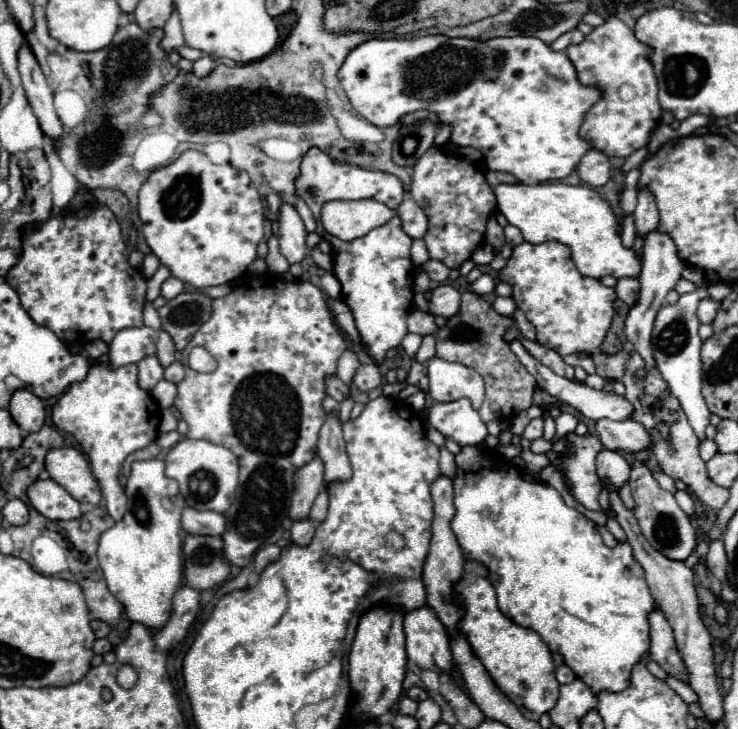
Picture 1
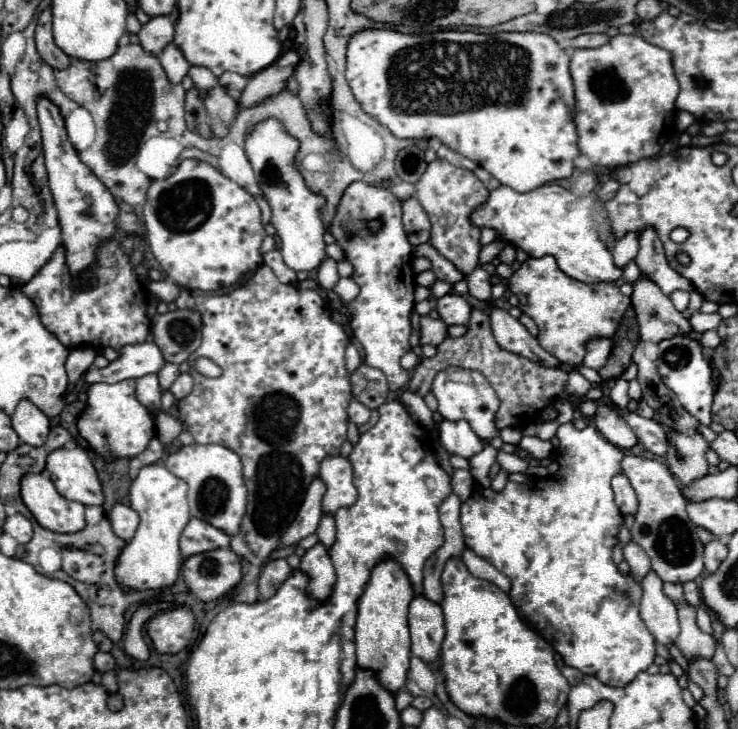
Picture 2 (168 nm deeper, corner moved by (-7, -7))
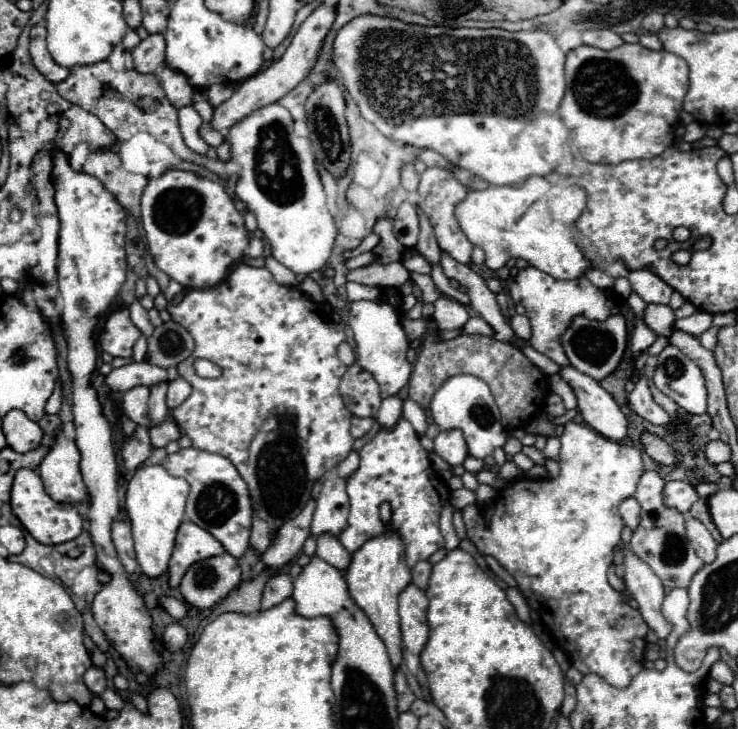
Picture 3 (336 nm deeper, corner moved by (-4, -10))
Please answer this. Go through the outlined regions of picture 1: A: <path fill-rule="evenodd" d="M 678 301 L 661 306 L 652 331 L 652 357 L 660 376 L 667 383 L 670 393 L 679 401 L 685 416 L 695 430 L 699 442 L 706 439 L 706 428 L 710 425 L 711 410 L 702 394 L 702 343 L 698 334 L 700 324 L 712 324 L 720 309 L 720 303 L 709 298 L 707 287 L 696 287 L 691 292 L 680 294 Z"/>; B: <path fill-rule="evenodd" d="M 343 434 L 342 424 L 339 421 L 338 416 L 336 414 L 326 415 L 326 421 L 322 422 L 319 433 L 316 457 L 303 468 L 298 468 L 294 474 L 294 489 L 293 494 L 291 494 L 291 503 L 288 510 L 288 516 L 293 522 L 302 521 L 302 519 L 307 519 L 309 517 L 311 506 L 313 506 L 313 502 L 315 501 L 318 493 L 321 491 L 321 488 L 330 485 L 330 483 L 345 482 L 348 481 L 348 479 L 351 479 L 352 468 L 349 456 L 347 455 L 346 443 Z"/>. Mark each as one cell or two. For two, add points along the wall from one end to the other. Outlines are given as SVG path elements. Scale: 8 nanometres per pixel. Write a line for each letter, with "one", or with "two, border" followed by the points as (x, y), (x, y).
A: two, border (708, 298), (702, 300), (696, 309), (696, 316), (700, 323)
B: two, border (316, 457), (323, 466), (323, 483), (325, 485)

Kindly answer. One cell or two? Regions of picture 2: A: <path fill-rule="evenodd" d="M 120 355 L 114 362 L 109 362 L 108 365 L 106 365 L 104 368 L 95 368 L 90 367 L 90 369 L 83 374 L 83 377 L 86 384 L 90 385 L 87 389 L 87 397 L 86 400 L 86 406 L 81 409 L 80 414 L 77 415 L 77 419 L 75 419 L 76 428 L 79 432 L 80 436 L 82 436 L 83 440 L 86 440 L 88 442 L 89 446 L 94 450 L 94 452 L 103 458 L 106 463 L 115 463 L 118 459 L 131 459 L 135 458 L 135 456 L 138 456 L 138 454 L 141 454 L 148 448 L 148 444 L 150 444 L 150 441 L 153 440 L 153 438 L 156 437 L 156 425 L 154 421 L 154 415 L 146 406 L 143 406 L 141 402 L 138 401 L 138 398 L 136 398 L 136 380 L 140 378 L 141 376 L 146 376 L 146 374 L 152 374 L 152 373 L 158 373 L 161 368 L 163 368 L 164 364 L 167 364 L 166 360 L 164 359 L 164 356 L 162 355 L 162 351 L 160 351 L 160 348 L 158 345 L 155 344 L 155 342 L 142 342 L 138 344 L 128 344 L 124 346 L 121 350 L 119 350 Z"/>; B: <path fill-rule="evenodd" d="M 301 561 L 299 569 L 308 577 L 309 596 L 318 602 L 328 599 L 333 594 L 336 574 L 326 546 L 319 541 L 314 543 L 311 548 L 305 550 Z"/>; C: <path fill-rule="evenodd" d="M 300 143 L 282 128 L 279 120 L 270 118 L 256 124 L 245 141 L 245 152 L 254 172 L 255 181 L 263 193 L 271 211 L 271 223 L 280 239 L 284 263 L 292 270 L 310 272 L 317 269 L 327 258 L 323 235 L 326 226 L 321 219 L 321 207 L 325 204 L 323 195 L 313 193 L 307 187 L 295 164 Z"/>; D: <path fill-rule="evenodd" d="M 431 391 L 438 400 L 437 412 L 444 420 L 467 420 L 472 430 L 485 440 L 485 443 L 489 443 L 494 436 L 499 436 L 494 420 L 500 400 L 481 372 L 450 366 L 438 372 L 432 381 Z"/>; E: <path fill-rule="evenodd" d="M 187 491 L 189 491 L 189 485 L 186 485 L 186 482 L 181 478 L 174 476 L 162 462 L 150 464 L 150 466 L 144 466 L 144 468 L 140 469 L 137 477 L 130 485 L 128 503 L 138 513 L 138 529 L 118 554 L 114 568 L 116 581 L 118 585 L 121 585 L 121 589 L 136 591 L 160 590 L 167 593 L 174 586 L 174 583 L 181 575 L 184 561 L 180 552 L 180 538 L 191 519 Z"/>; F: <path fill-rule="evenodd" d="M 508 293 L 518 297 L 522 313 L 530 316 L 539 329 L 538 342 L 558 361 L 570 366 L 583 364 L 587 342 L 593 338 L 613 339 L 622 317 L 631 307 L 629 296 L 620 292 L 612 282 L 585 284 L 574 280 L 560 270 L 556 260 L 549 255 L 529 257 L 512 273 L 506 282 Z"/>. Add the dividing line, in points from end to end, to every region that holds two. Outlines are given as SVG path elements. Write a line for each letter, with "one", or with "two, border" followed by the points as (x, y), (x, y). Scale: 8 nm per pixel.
A: two, border (134, 381), (131, 378), (127, 378), (114, 382), (96, 382), (90, 385)
B: one
C: one
D: one
E: one
F: one

